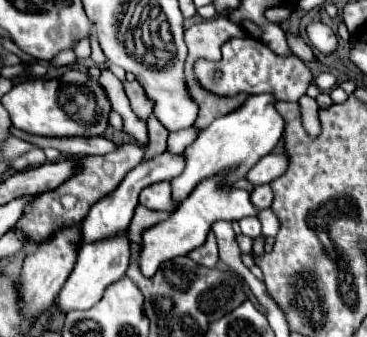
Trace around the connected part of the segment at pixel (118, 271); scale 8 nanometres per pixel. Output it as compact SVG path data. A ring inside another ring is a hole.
M126 233L108 237L100 243L88 243L84 247L80 247L76 265L74 265L64 289L58 295L58 301L56 301L58 311L70 313L74 309L90 309L92 305L96 305L100 301L102 293L106 291L108 285L112 285L112 281L120 281L122 277L126 277L128 265L130 265L130 247L128 247Z

